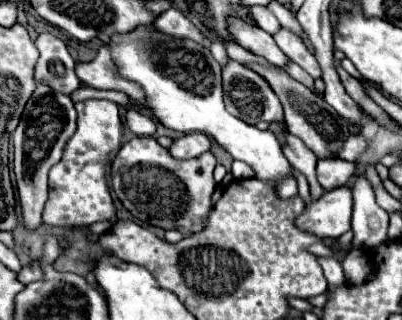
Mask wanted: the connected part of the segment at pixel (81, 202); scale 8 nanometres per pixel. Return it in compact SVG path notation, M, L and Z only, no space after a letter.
M85 100L77 102L75 110L77 132L67 142L61 162L55 164L55 168L51 168L49 200L43 212L43 222L49 226L91 226L101 220L111 220L115 216L115 206L105 180L105 168L109 156L119 150L123 138L119 106L111 100Z

